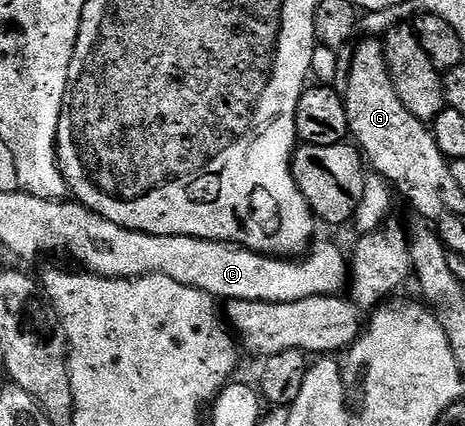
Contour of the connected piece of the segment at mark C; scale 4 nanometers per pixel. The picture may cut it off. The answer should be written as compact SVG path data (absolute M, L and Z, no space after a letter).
M85 206L81 209L79 265L88 274L103 276L104 279L165 276L221 301L261 300L264 303L287 304L311 296L338 294L347 281L347 261L344 254L341 255L333 245L310 253L297 260L284 259L201 238L141 234L117 226Z

